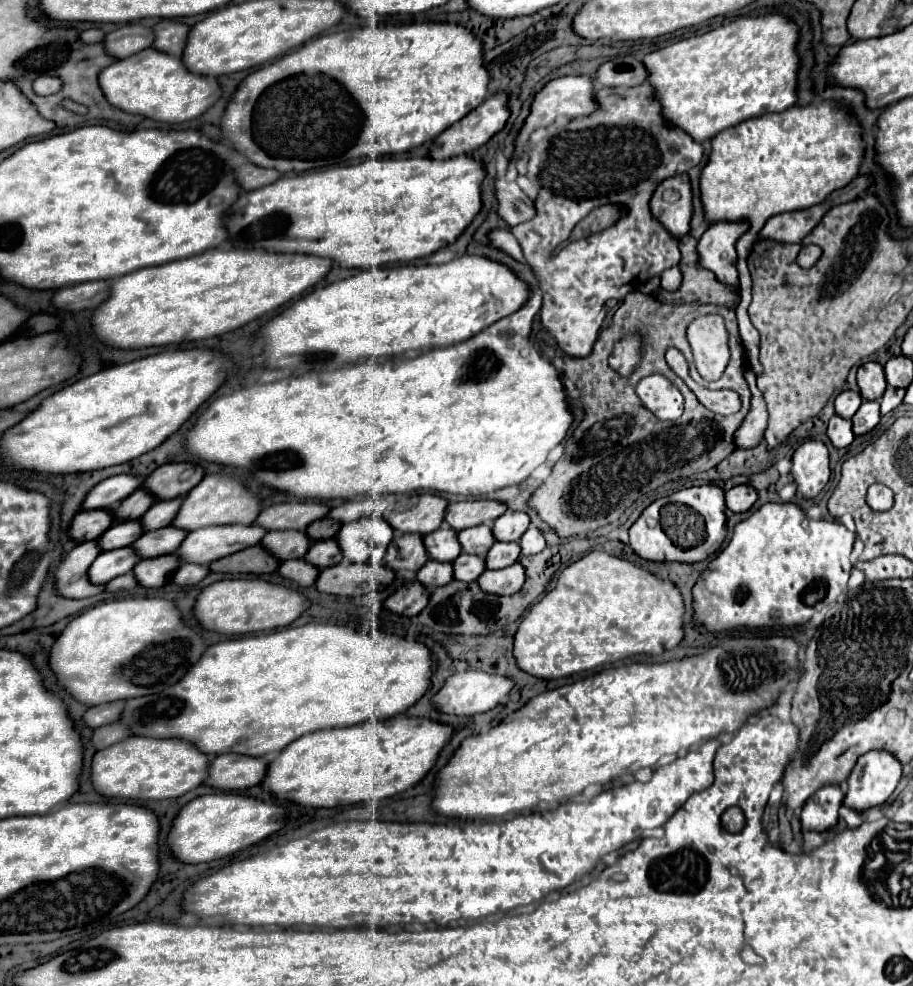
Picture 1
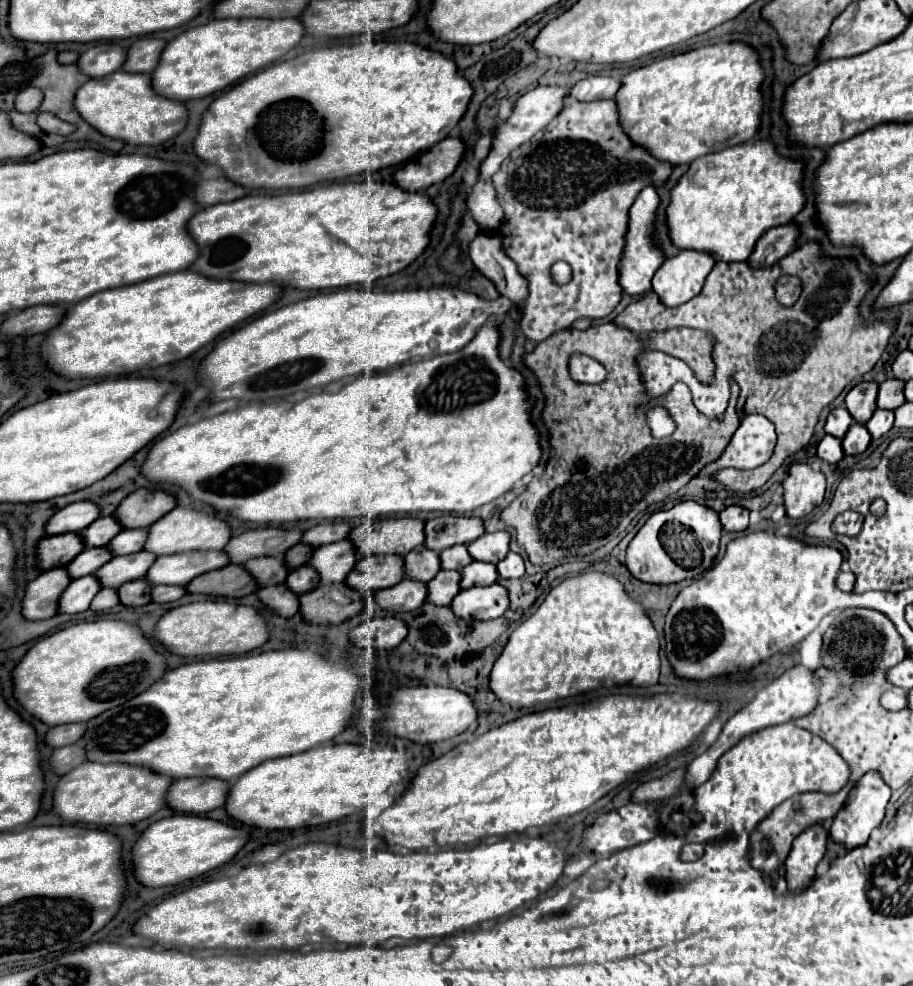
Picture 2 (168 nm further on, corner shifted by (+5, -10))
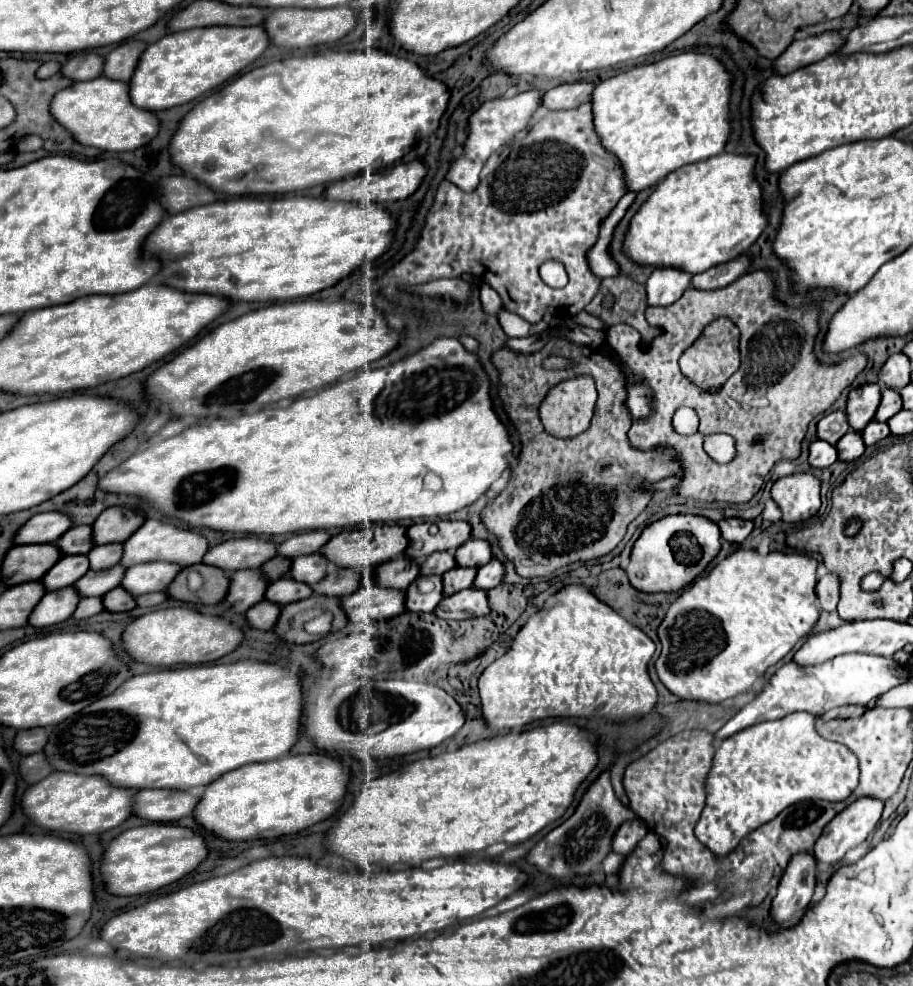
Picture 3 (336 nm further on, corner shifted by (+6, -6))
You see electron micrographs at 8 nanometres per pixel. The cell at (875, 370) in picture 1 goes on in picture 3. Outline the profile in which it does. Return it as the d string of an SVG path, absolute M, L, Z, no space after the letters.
M865 383L853 387L847 397L847 419L855 431L865 429L865 425L875 417L881 401L881 389L877 383Z

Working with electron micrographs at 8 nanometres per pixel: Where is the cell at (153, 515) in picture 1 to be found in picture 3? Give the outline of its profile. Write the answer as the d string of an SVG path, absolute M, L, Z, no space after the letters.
M107 543L107 545L95 545L89 551L89 563L91 569L111 567L113 563L119 563L123 555L123 543Z

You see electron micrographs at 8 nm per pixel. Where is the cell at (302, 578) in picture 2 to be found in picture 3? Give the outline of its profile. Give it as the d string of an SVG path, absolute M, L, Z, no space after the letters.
M285 577L285 579L277 579L269 585L269 591L265 593L265 599L273 601L273 603L279 603L283 607L287 603L307 599L309 595L313 595L313 589L307 583Z

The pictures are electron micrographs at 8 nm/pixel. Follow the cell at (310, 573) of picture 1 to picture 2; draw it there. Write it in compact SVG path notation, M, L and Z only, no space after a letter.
M272 585L272 587L264 587L258 591L260 601L278 617L292 617L298 613L298 595L294 595L292 591L288 591L284 585Z

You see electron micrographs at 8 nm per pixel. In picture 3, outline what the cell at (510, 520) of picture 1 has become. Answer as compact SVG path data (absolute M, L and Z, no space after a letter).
M469 539L457 549L457 565L461 567L481 567L493 559L491 543L483 539Z

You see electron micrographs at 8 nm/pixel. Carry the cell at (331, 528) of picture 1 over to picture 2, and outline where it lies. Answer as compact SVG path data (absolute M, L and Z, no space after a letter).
M298 543L298 545L294 545L290 551L286 551L284 563L286 563L290 569L302 567L302 565L306 565L306 563L310 561L312 551L314 551L312 547L308 547L308 545L304 545L304 543Z

